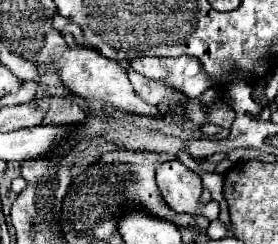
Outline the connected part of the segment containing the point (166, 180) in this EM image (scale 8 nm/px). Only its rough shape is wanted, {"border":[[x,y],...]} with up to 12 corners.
{"border":[[179,160],[157,166],[157,186],[175,212],[215,220],[201,206],[201,178]]}

